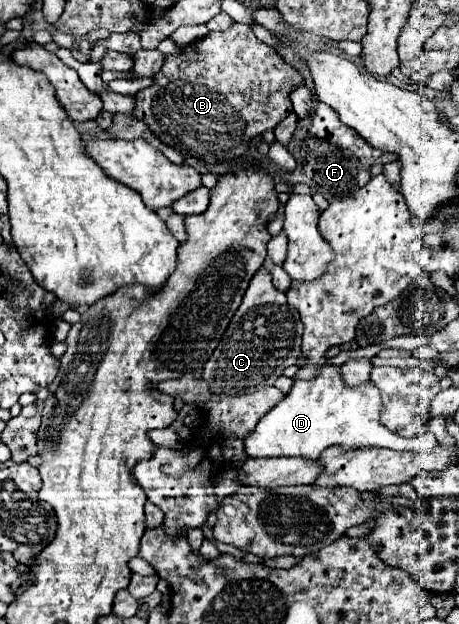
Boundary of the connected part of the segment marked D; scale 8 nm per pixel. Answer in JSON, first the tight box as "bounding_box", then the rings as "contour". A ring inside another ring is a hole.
{"bounding_box":[245,365,437,459],"contour":[[[325,365],[321,373],[311,381],[295,381],[275,409],[265,415],[253,433],[245,437],[247,457],[305,457],[317,459],[329,445],[341,445],[341,449],[357,449],[363,445],[387,447],[395,451],[431,452],[437,444],[433,433],[403,438],[379,423],[381,391],[369,381],[359,387],[347,387],[341,379],[341,369]]]}

